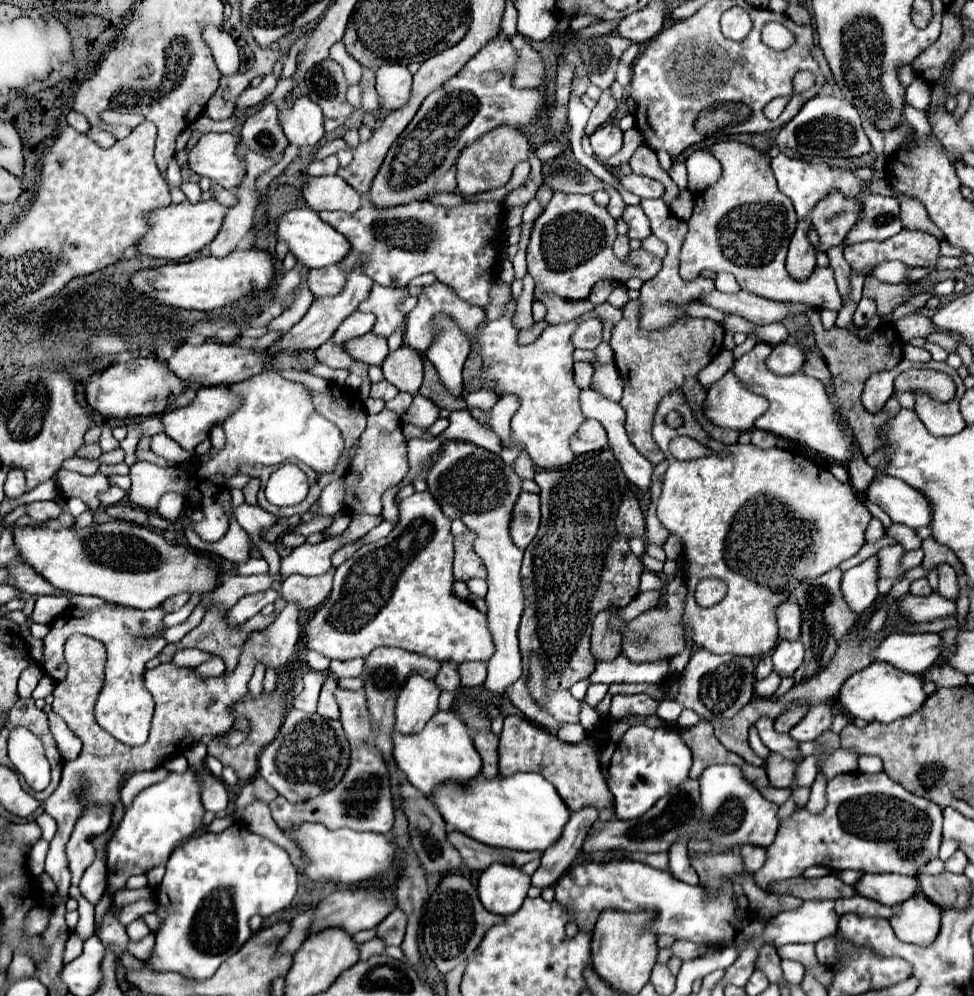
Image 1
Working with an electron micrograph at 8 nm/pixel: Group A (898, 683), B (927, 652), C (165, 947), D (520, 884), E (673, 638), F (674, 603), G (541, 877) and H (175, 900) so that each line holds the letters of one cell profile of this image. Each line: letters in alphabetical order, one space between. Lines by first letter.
A
B
C H
D
E F
G

